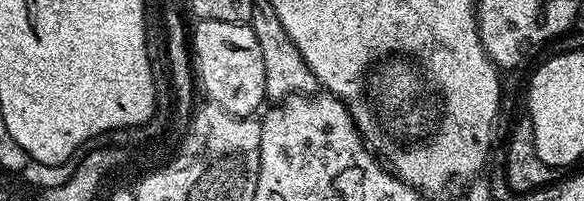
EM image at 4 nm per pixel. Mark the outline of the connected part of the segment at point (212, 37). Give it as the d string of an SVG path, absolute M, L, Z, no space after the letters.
M198 20L192 28L192 60L200 78L200 88L210 95L210 100L229 116L255 115L258 107L266 100L264 86L264 54L260 52L260 42L249 24L232 22L212 22Z

